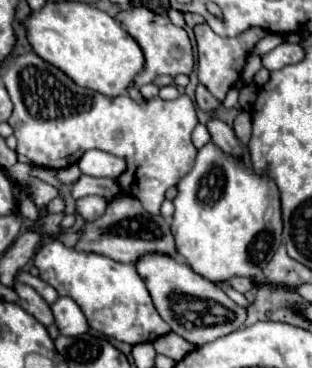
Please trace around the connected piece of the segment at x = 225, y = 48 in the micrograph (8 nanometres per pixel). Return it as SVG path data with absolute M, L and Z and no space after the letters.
M198 24L194 26L194 34L196 34L196 46L198 46L198 80L212 92L212 96L216 96L222 102L226 92L240 78L240 70L244 68L248 54L252 52L256 42L266 36L266 32L262 28L250 28L240 36L224 38L214 34L208 24Z

